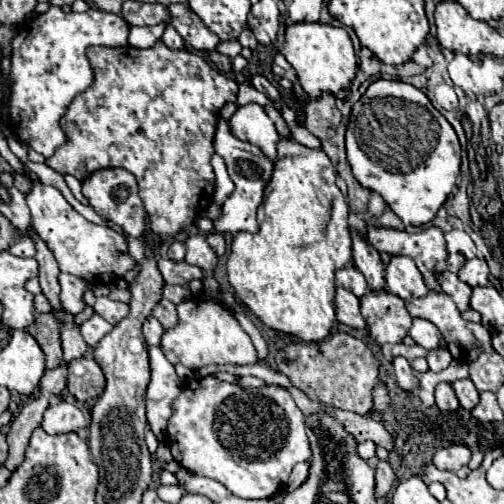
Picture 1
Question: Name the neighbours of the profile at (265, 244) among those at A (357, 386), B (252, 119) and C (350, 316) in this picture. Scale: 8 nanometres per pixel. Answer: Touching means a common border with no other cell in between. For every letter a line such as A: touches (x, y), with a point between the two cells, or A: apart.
A: touches (313, 341)
B: touches (276, 150)
C: touches (334, 305)

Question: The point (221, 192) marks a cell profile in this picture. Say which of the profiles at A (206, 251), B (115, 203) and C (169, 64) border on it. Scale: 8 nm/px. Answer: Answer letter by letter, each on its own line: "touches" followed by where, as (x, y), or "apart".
A: apart
B: apart
C: touches (214, 177)

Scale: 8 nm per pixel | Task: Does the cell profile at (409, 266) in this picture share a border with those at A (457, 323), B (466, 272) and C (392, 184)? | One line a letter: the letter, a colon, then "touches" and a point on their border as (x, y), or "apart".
A: touches (417, 296)
B: apart
C: apart

